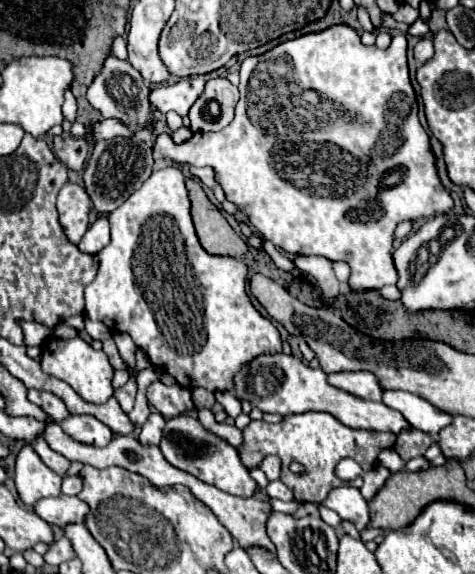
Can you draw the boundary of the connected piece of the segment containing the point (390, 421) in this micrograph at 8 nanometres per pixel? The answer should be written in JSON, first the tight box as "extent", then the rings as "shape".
{"extent":[234,354,410,434],"shape":[[[266,354],[258,356],[252,362],[244,364],[234,374],[234,396],[238,400],[248,400],[254,408],[260,408],[262,412],[270,414],[302,414],[302,412],[328,412],[336,420],[340,420],[344,426],[360,428],[360,430],[380,430],[380,432],[394,432],[400,434],[400,430],[410,428],[396,410],[384,406],[382,402],[362,400],[356,398],[340,388],[334,388],[326,382],[326,374],[322,368],[310,368],[302,360],[286,354]]]}

